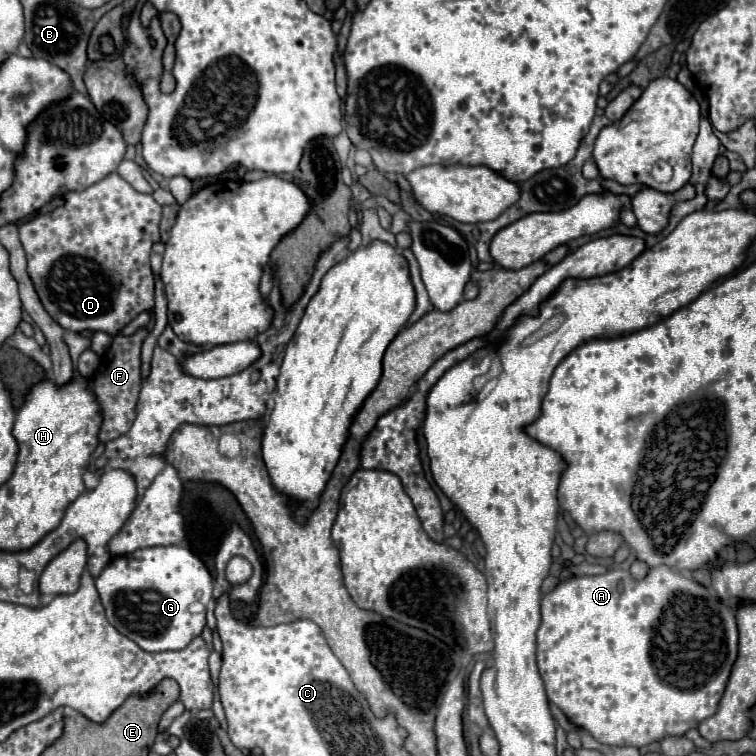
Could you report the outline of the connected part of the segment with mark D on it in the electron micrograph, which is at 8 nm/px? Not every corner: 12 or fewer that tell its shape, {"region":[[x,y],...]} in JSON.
{"region":[[119,174],[19,226],[65,330],[153,308],[161,206]]}

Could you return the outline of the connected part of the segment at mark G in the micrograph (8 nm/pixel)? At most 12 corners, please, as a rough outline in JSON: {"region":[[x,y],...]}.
{"region":[[181,546],[115,556],[109,624],[147,652],[205,628],[213,580]]}

